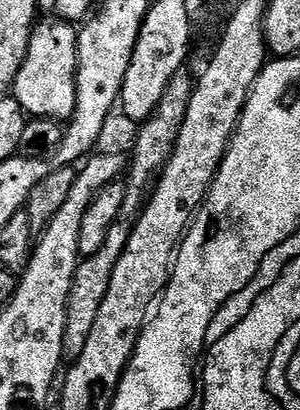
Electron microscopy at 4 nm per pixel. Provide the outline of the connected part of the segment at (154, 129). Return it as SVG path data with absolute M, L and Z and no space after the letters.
M181 71L175 74L172 81L168 83L168 89L164 91L156 111L147 121L139 124L134 146L128 153L128 164L124 174L124 203L120 206L118 218L109 228L104 243L93 255L81 258L72 275L72 291L68 291L66 304L63 358L76 359L80 351L84 351L84 343L88 341L88 334L92 331L96 319L96 311L100 309L100 303L108 293L112 270L120 261L120 255L124 253L124 247L132 235L134 225L138 222L138 214L142 212L148 200L148 190L151 188L152 180L161 172L171 151L174 150L174 144L180 135L180 127L184 123L184 115L188 111L188 103L192 99L194 90L195 78L189 77L187 73Z

